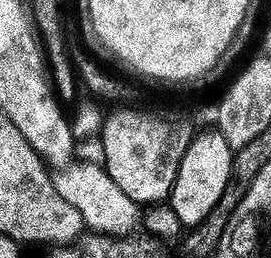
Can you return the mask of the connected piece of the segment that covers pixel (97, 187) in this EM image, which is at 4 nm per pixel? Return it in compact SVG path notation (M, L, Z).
M70 163L60 166L52 174L55 191L79 211L84 228L94 233L108 233L111 237L124 237L132 234L133 229L143 217L142 210L136 201L123 195L122 189L115 184L115 179L107 175L105 168L99 165L86 165L84 163Z

